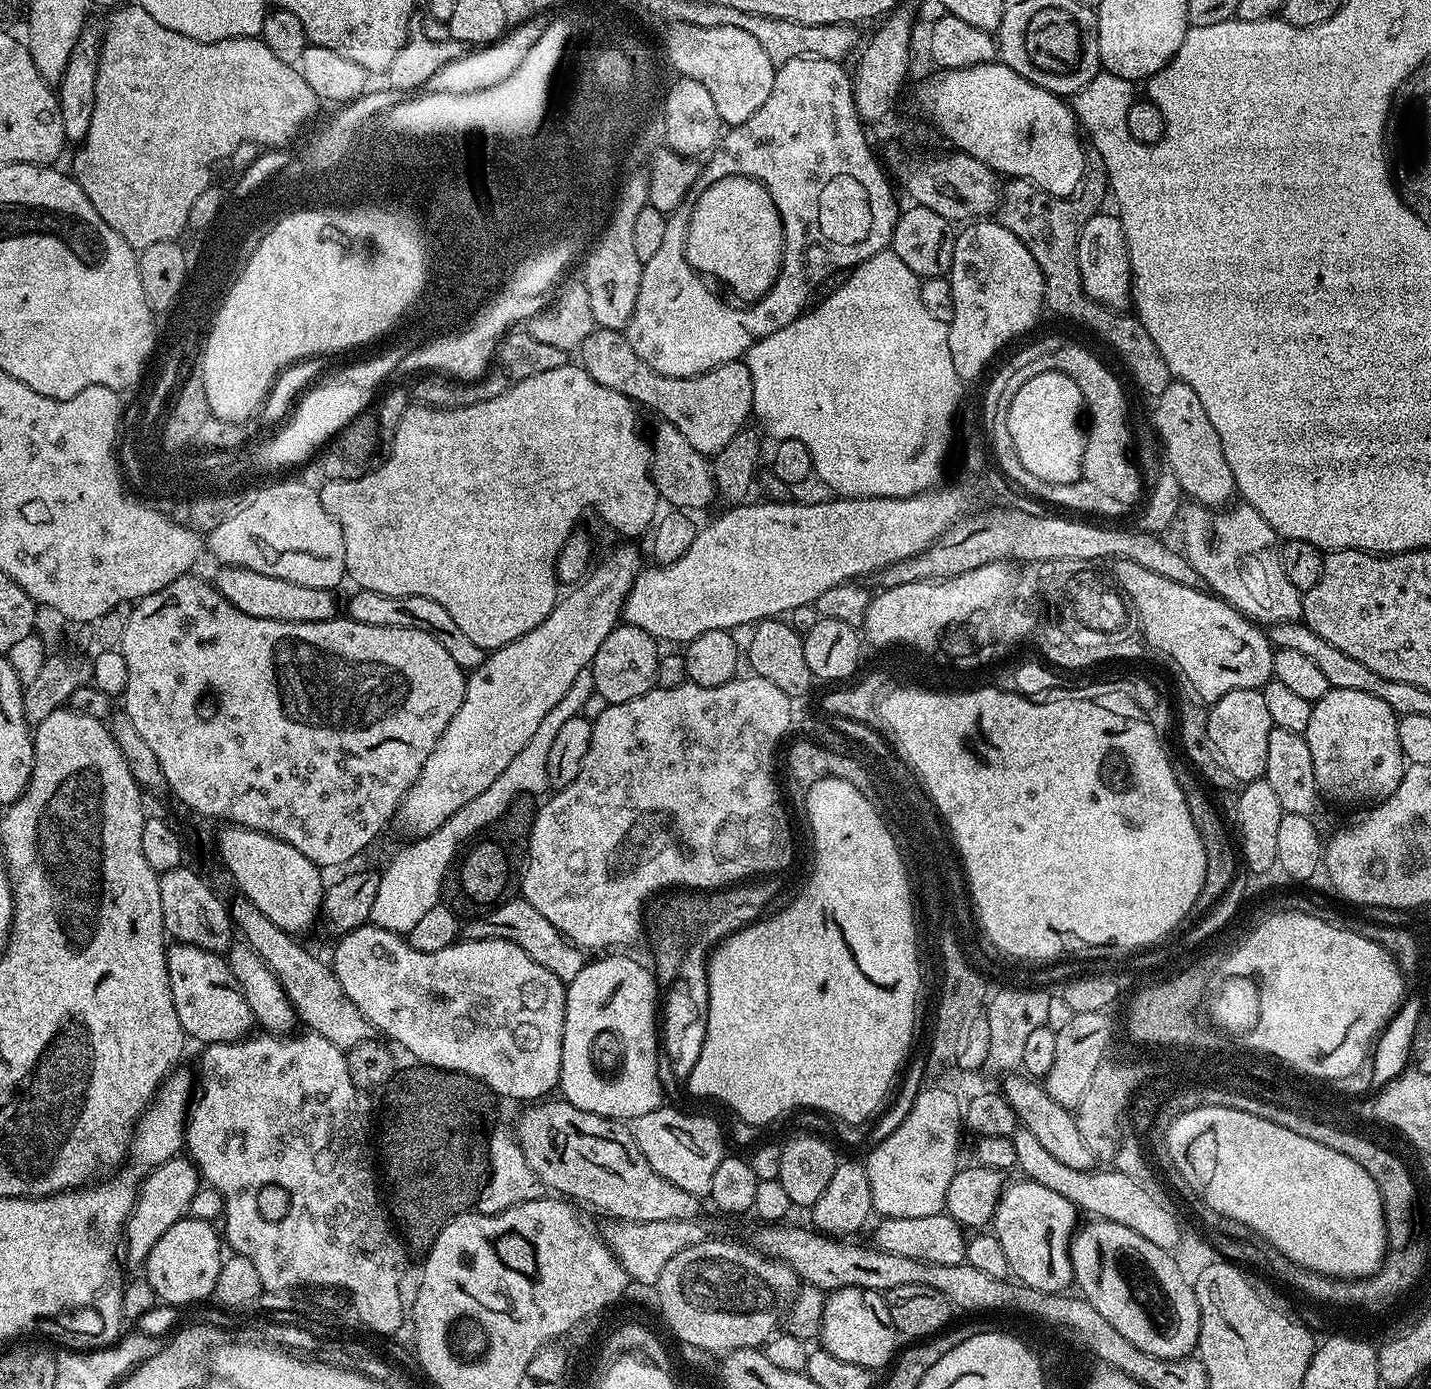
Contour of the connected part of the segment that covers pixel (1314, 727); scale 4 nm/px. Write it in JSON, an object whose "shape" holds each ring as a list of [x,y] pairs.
{"shape":[[[1329,688],[1322,699],[1313,703],[1310,726],[1303,734],[1310,746],[1310,758],[1314,758],[1317,793],[1336,804],[1360,809],[1390,798],[1398,790],[1406,767],[1398,746],[1397,719],[1394,709],[1374,694]]]}

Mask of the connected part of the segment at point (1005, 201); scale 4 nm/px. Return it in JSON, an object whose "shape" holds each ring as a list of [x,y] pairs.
{"shape":[[[1102,166],[1087,173],[1077,198],[1067,196],[1051,196],[1028,180],[1012,178],[1003,185],[994,208],[994,216],[999,224],[1006,226],[1034,254],[1034,262],[1044,275],[1044,303],[1047,311],[1093,332],[1104,344],[1109,344],[1124,359],[1126,367],[1132,371],[1136,384],[1149,398],[1155,398],[1166,390],[1170,383],[1170,373],[1158,346],[1154,346],[1154,338],[1146,334],[1146,326],[1135,315],[1125,314],[1120,310],[1105,308],[1097,300],[1091,300],[1084,293],[1082,278],[1078,270],[1078,238],[1082,226],[1091,216],[1097,215],[1104,204],[1104,196],[1109,195],[1108,171]]]}

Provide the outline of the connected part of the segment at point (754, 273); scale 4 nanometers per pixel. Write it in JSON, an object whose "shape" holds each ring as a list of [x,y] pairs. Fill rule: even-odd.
{"shape":[[[724,180],[724,184],[716,184],[716,188],[700,200],[700,208],[696,208],[692,236],[684,236],[684,256],[692,256],[692,264],[700,264],[700,268],[708,268],[708,272],[720,272],[724,280],[732,280],[736,288],[731,295],[740,302],[758,301],[770,291],[782,253],[779,220],[771,201],[756,184],[748,184],[748,180]]]}

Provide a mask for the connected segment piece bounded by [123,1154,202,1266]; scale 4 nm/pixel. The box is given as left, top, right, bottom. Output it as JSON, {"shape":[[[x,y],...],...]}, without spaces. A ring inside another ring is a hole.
{"shape":[[[177,1154],[171,1160],[162,1162],[157,1168],[147,1173],[144,1185],[139,1185],[136,1194],[136,1204],[132,1207],[132,1213],[128,1215],[128,1222],[124,1229],[123,1239],[126,1241],[126,1260],[136,1266],[143,1265],[148,1259],[150,1250],[154,1250],[158,1238],[174,1226],[174,1222],[185,1219],[188,1216],[190,1198],[202,1187],[202,1177],[191,1159]]]}

